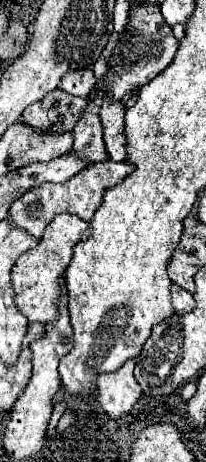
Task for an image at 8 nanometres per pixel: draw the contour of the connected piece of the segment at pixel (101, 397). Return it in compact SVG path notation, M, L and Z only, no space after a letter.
M134 359L126 361L118 371L104 373L96 379L98 403L112 419L120 419L130 413L142 395L140 385L134 379L134 365Z

